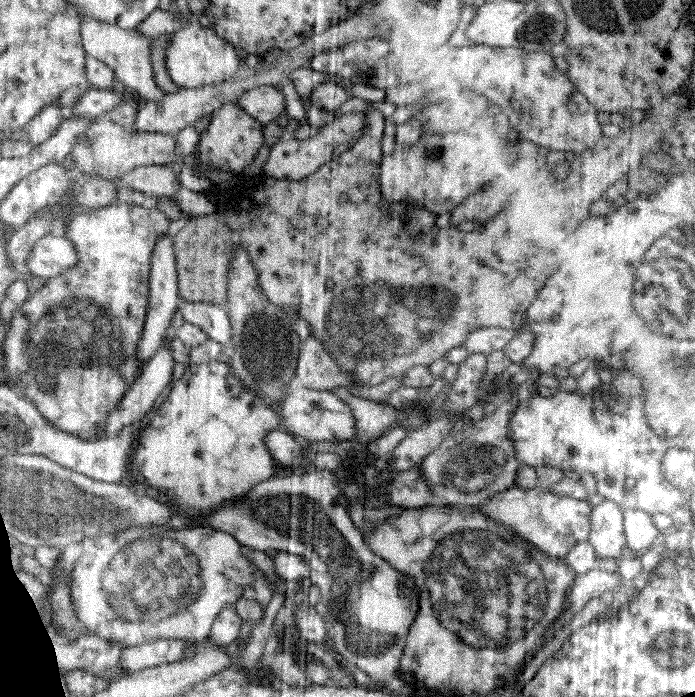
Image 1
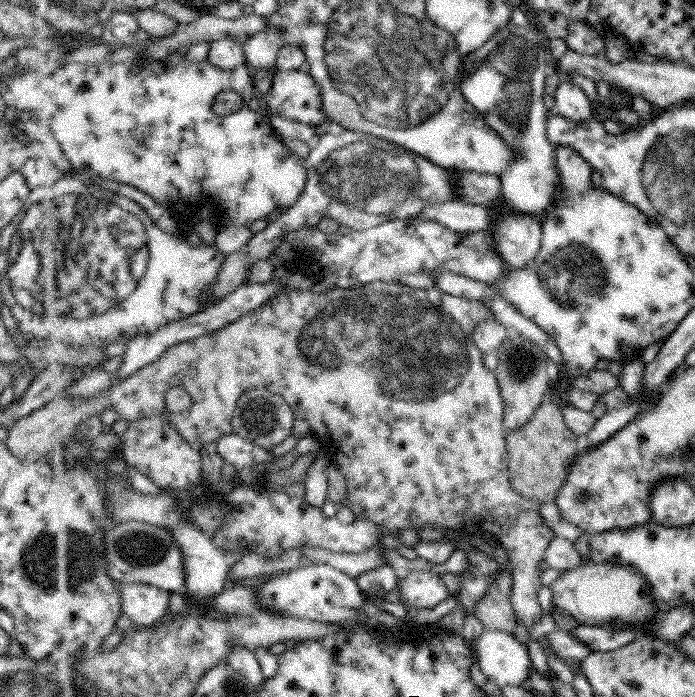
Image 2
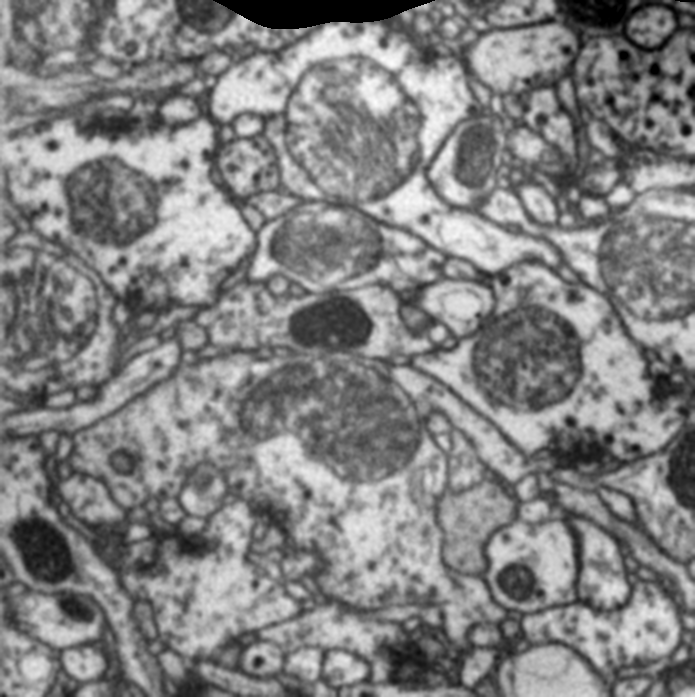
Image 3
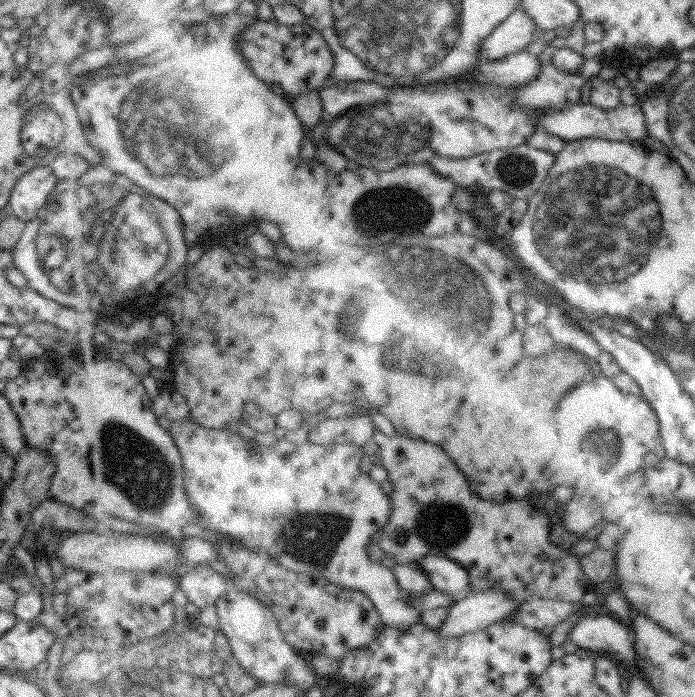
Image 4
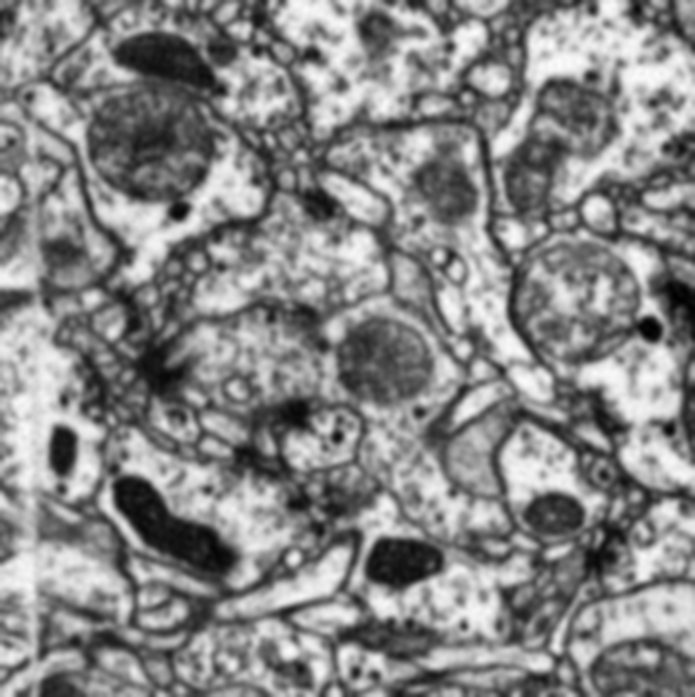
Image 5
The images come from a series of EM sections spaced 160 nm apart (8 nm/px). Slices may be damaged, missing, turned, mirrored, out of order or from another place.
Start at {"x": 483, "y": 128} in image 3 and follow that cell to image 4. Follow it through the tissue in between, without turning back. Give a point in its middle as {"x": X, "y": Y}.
{"x": 514, "y": 36}

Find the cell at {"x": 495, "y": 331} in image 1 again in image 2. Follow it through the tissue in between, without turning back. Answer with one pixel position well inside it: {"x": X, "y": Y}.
{"x": 148, "y": 348}

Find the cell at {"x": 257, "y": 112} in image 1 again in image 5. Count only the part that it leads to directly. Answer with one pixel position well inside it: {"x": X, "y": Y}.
{"x": 344, "y": 614}

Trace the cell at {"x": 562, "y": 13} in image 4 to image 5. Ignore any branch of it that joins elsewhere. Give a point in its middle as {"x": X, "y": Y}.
{"x": 492, "y": 78}

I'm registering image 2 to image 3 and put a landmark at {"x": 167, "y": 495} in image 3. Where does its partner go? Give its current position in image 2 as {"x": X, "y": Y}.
{"x": 226, "y": 432}

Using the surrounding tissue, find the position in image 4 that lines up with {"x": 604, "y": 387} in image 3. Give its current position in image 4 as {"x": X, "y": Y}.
{"x": 671, "y": 244}

